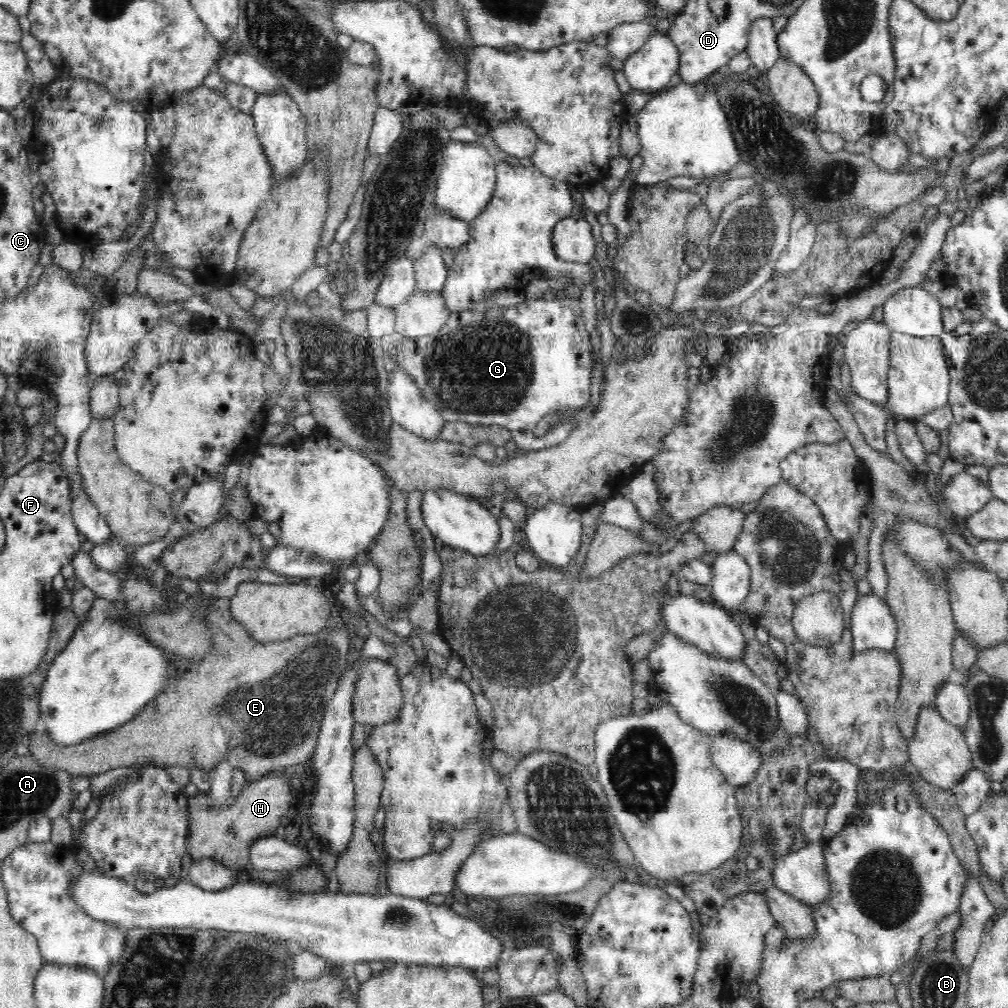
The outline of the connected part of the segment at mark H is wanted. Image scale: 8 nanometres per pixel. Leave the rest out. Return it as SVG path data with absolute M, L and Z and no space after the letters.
M280 771L265 775L244 785L237 798L228 805L213 805L208 793L197 791L188 798L189 843L192 860L203 858L222 863L232 870L244 869L250 865L250 845L259 838L270 837L290 804L290 783Z

